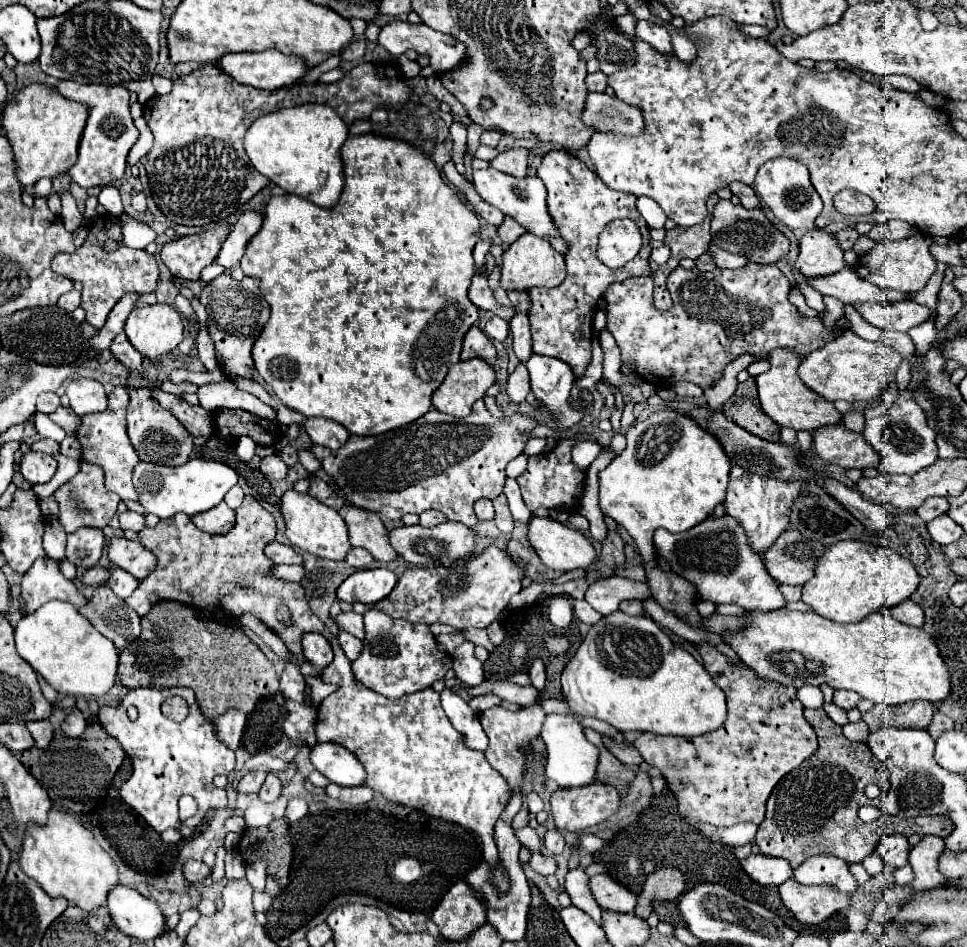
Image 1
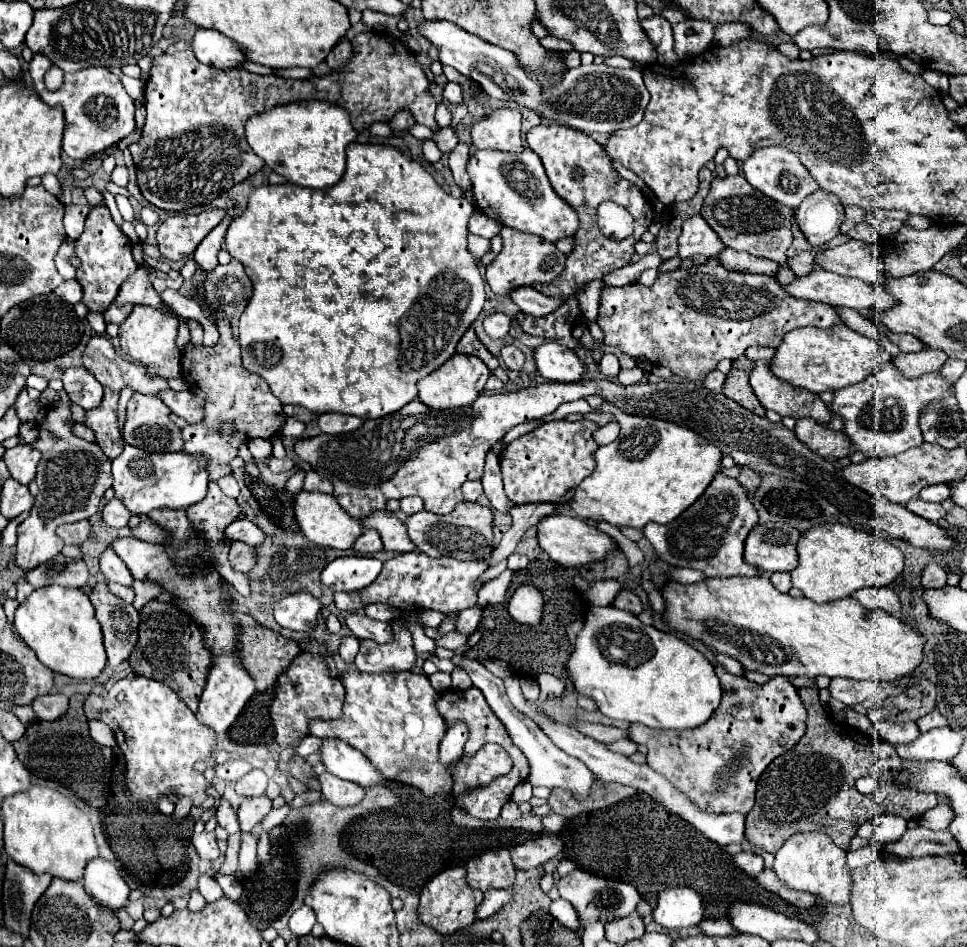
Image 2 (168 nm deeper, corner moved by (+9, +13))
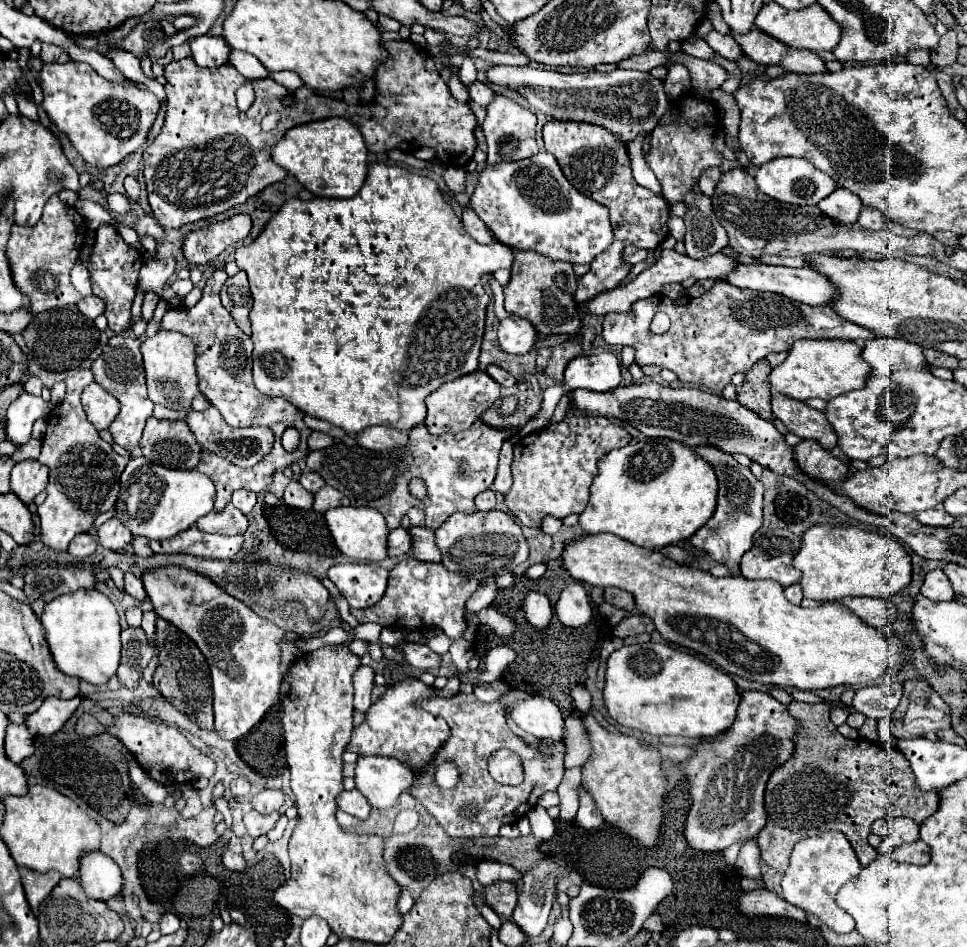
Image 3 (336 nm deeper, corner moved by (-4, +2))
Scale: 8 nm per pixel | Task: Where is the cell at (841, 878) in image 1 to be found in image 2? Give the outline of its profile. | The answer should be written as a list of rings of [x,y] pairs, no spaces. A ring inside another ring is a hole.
[[[803,832],[791,836],[775,854],[773,870],[785,886],[815,894],[817,904],[823,909],[826,903],[839,906],[849,902],[847,888],[851,886],[851,868],[847,864],[847,852],[835,846],[823,832]]]

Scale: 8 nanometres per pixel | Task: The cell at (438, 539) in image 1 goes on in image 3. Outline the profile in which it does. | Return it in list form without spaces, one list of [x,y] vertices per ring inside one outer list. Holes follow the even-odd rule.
[[[498,509],[476,511],[472,515],[458,511],[452,513],[436,529],[436,545],[442,551],[442,565],[448,571],[456,571],[464,577],[476,577],[478,581],[502,573],[512,573],[512,569],[522,565],[530,555],[530,547],[518,521],[512,515]]]

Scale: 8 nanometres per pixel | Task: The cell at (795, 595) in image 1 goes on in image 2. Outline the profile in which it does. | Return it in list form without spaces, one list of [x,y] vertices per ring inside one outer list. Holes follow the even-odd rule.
[[[783,572],[783,574],[771,574],[771,584],[779,592],[789,592],[789,588],[791,588],[791,576],[787,572]]]

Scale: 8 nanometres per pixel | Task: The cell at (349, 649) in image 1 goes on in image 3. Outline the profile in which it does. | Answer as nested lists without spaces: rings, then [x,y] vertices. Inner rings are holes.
[[[362,665],[354,673],[354,709],[358,709],[360,713],[366,713],[368,707],[372,705],[372,701],[370,701],[372,683],[374,683],[374,671],[372,671],[372,667]]]

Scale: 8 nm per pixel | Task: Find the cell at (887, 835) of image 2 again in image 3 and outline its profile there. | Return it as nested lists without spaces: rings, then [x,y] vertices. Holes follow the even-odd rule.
[[[888,817],[888,831],[890,831],[890,839],[894,841],[894,845],[904,845],[904,843],[912,843],[918,837],[918,829],[920,825],[908,817]]]

